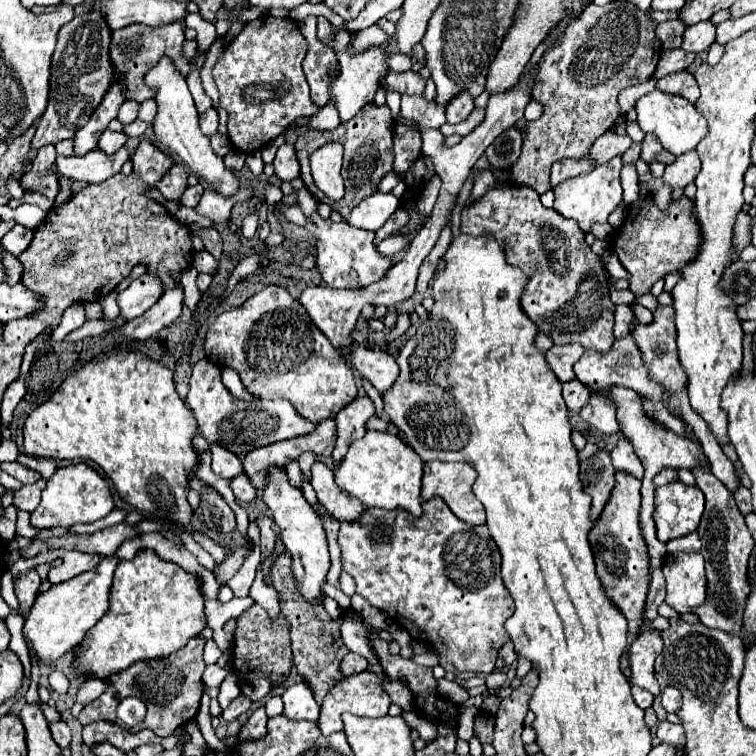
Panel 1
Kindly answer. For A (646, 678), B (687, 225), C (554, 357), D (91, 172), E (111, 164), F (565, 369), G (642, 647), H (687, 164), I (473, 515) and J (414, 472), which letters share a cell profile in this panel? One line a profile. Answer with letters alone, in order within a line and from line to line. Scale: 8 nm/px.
A G
B
C F
D E
H
I
J

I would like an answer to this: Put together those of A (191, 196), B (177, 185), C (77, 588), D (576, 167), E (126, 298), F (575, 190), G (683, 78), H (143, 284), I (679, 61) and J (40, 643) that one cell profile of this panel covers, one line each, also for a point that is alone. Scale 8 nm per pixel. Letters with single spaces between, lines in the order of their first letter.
A
B
C J
D
E H
F
G
I

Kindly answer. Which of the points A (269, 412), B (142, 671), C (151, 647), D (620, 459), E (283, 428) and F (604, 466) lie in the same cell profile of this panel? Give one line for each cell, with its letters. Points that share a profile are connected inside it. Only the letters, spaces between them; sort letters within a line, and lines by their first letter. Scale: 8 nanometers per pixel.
A E
B
C
D
F

